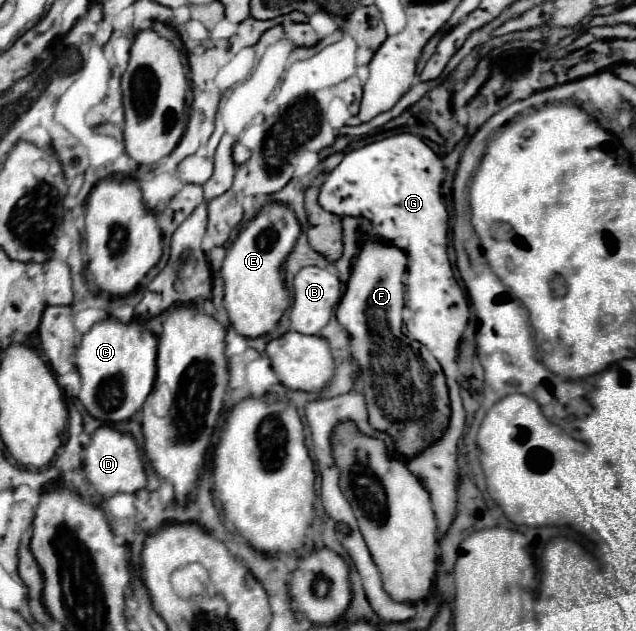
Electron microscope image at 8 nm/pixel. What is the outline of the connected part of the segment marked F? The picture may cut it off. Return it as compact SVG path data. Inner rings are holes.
M364 243L352 265L348 289L336 309L336 319L350 335L352 359L358 363L358 375L364 383L362 393L366 397L370 425L374 431L392 437L398 455L412 459L446 433L450 423L450 397L440 363L426 347L406 339L402 333L404 271L404 251L386 243Z

